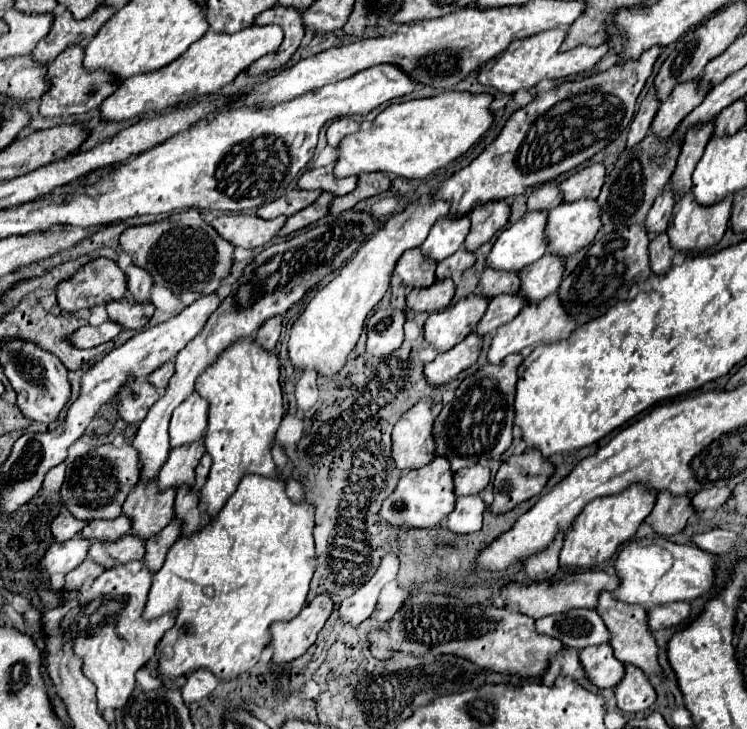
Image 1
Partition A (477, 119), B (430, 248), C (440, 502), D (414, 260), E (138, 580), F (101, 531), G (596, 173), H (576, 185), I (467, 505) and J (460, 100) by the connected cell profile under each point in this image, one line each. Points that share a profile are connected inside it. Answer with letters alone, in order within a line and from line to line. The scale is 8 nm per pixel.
A J
B
C
D
E
F
G H
I

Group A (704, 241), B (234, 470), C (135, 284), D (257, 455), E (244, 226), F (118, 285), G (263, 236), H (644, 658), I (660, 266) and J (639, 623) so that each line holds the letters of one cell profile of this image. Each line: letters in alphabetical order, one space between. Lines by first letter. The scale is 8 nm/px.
A
B D
C
E G
F
H J
I

